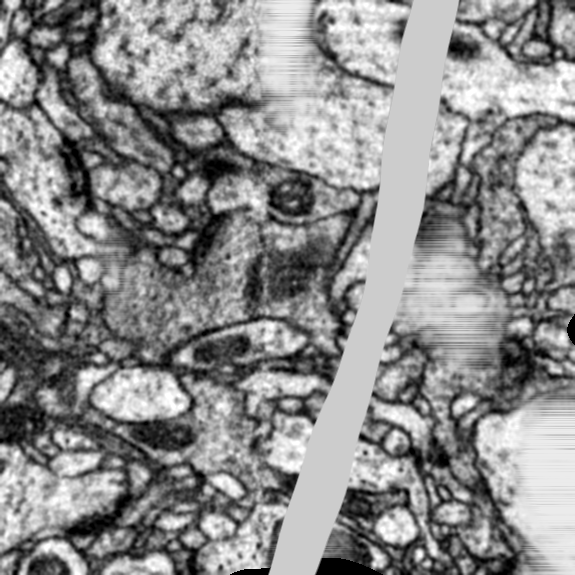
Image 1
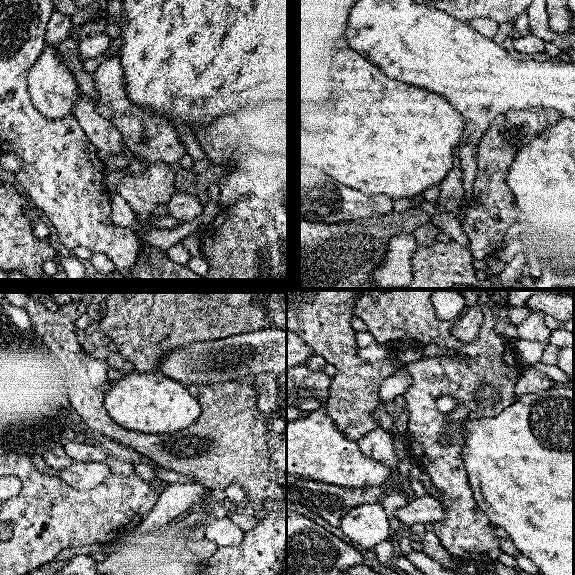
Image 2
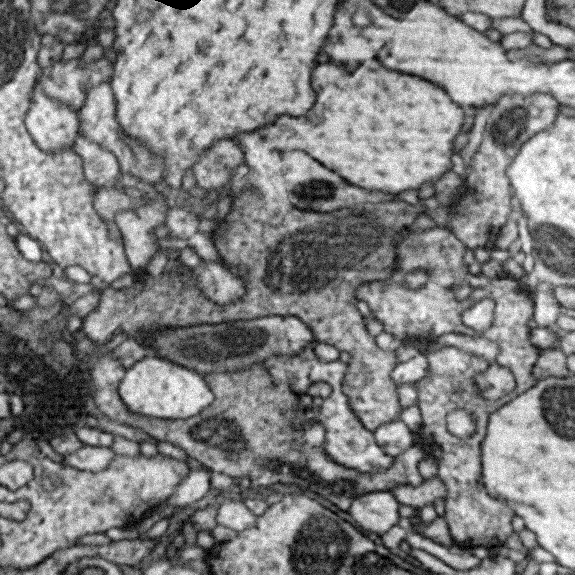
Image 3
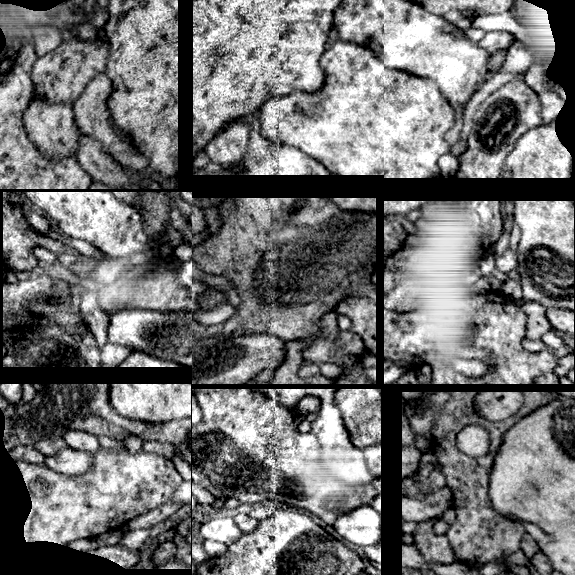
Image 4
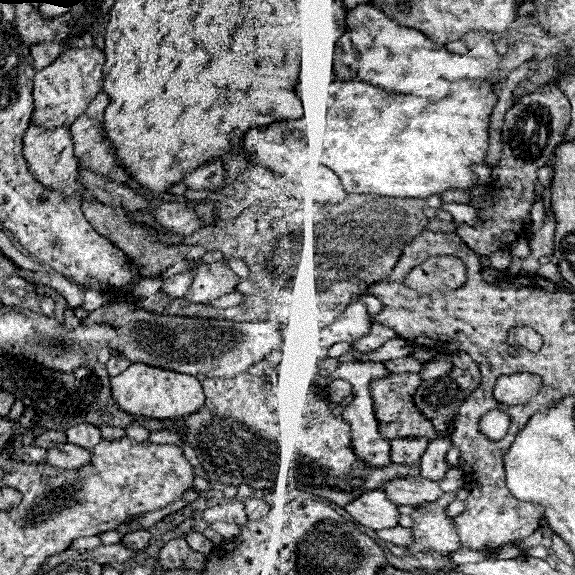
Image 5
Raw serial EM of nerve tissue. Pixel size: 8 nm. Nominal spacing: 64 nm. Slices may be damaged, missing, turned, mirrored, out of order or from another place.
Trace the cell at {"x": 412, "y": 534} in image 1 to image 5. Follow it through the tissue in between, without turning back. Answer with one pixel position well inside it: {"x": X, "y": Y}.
{"x": 371, "y": 509}

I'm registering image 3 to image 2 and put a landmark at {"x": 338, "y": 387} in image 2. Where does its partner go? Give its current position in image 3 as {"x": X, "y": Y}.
{"x": 350, "y": 373}

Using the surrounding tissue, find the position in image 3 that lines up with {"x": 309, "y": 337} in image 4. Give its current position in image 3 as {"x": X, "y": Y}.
{"x": 326, "y": 321}

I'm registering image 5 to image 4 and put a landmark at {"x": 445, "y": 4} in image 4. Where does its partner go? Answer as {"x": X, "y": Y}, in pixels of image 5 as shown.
{"x": 453, "y": 30}

